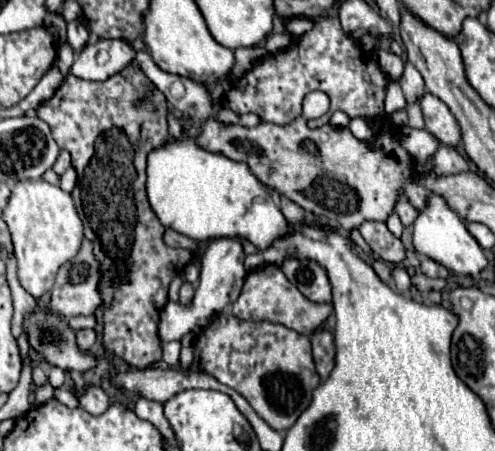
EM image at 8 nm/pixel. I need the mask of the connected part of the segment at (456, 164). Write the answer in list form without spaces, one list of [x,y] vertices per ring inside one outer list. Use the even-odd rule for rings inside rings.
[[[440,146],[432,156],[432,176],[436,178],[446,174],[466,174],[466,172],[470,172],[470,166],[456,150]]]

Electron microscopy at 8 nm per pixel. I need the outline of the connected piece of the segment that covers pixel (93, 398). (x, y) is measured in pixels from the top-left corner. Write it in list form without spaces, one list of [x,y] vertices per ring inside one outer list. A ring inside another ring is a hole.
[[[88,386],[88,388],[84,390],[84,394],[78,396],[78,402],[80,402],[80,406],[82,406],[86,412],[98,416],[98,414],[102,414],[102,412],[108,408],[110,398],[104,394],[104,390],[102,390],[100,386]]]

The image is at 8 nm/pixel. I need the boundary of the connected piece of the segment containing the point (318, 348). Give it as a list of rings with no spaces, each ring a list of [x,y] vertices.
[[[316,330],[312,334],[312,350],[314,350],[314,362],[316,370],[322,380],[326,380],[336,364],[336,346],[334,336],[328,330]]]

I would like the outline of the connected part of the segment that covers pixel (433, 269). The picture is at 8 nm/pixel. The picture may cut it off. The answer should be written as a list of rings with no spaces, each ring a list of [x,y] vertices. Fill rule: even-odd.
[[[422,258],[422,272],[430,278],[446,278],[448,276],[448,270],[430,258]]]

